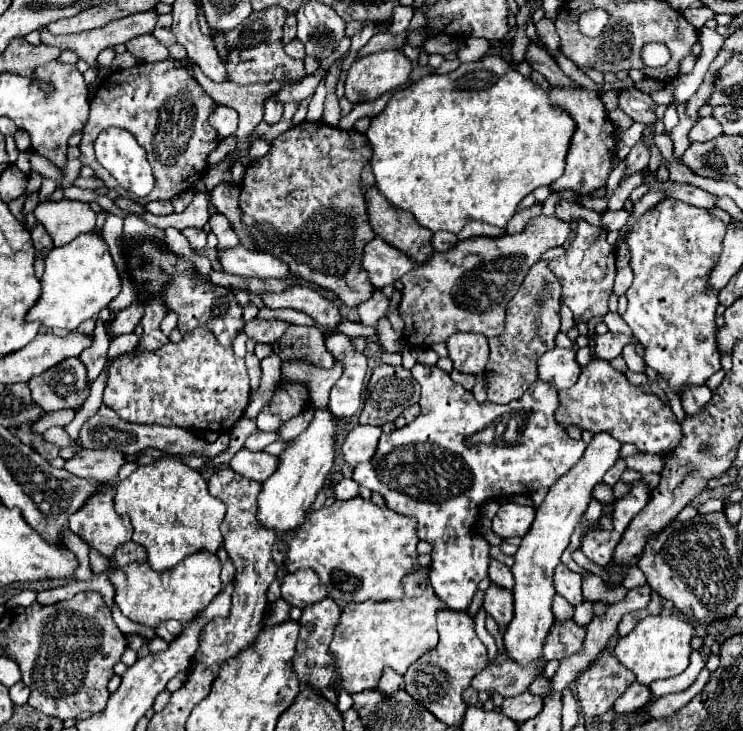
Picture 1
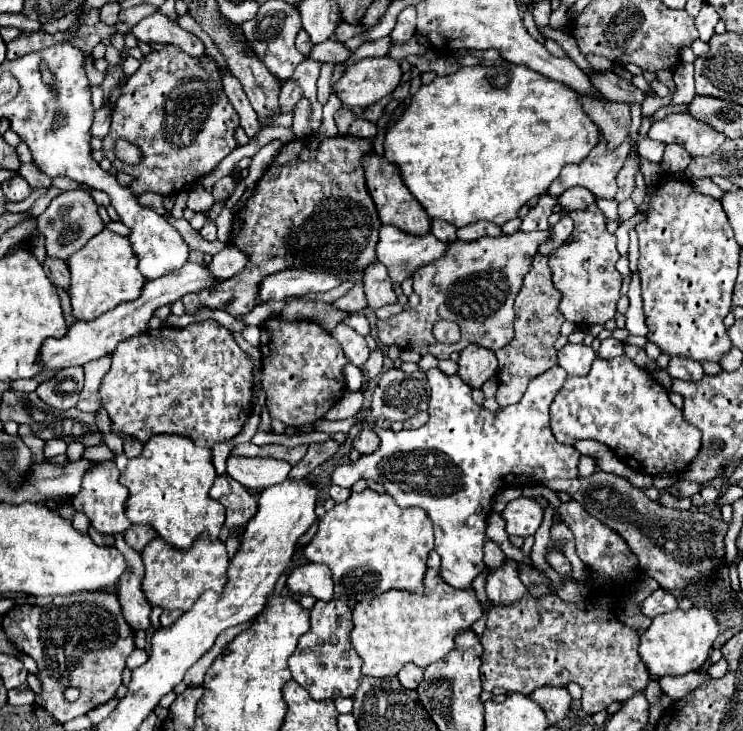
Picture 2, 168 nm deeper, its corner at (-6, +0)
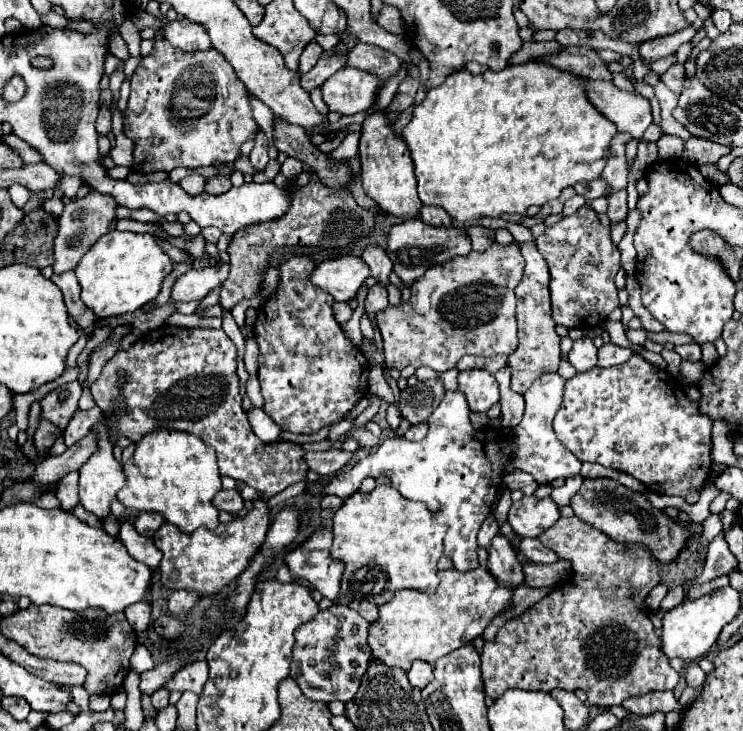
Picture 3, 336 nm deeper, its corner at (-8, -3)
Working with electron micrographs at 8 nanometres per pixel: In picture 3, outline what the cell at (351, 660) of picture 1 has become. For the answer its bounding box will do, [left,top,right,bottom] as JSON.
[369,567,511,671]

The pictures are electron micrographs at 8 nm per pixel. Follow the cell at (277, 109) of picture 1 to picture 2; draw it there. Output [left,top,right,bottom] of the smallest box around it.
[279,80,303,114]

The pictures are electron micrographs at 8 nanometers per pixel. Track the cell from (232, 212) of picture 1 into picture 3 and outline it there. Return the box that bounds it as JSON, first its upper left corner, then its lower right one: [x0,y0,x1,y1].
[205,177,231,195]

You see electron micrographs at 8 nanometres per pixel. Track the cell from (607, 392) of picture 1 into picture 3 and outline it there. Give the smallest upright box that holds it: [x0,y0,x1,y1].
[553,355,713,497]

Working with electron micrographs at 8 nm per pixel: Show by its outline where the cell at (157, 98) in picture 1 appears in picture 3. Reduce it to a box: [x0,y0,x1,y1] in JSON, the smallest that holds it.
[123,41,259,175]

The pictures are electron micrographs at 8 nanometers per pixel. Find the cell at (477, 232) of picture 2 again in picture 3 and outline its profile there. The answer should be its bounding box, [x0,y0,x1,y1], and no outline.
[465,225,495,251]

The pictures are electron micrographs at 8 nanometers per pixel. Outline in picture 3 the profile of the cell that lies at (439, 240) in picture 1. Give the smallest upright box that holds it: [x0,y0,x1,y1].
[421,207,453,227]

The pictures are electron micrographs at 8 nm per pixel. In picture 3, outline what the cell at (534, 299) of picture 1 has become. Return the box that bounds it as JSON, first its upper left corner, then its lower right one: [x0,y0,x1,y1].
[507,243,561,395]

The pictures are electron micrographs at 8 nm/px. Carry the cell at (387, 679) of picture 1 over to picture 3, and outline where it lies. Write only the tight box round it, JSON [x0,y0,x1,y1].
[407,661,433,689]

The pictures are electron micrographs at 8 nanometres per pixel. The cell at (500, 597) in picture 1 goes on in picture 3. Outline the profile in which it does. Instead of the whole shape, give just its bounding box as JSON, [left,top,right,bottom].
[489,533,523,587]

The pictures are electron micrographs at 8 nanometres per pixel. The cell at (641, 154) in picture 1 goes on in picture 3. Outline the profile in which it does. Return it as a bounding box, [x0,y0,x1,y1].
[607,189,627,223]

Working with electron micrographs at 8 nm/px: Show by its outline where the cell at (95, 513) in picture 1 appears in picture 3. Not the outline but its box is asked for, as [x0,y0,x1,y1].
[79,421,127,521]

